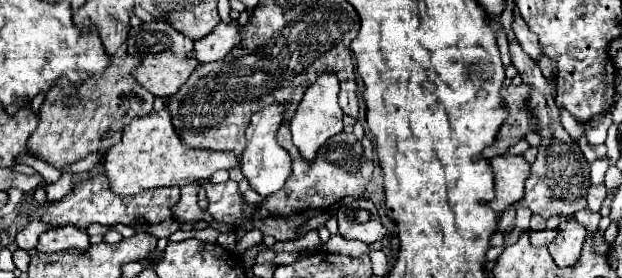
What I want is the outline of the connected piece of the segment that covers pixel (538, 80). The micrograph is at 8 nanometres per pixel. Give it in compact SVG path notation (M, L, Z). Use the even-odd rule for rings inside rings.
M518 43L510 45L510 55L522 81L530 87L530 93L526 97L526 109L538 121L536 133L542 139L538 145L536 161L530 167L530 177L526 179L524 199L518 201L516 207L528 205L532 213L542 215L544 219L550 219L554 215L572 215L578 209L586 207L586 193L590 189L588 161L584 159L578 143L566 133L566 129L560 123L560 111L554 103L554 93L556 93L554 83L542 75L540 67L522 51Z

